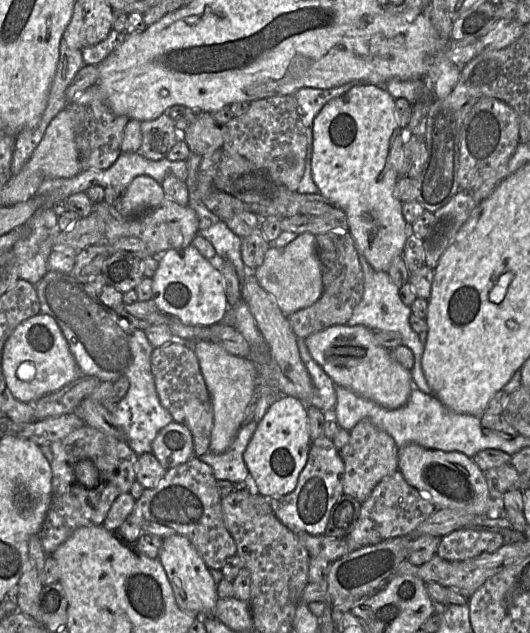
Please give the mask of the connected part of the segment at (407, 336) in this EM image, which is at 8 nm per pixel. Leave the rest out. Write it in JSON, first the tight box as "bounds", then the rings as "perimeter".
{"bounds":[346,254,433,395],"perimeter":[[[359,254],[358,257],[364,276],[364,293],[346,325],[362,325],[372,331],[400,333],[402,345],[408,347],[414,356],[414,366],[411,369],[411,375],[415,388],[418,388],[425,394],[433,395],[432,389],[428,385],[422,369],[421,361],[424,345],[421,343],[419,335],[412,329],[409,322],[409,317],[412,313],[411,307],[402,302],[399,295],[399,288],[392,282],[387,272],[374,270],[363,255]]]}

